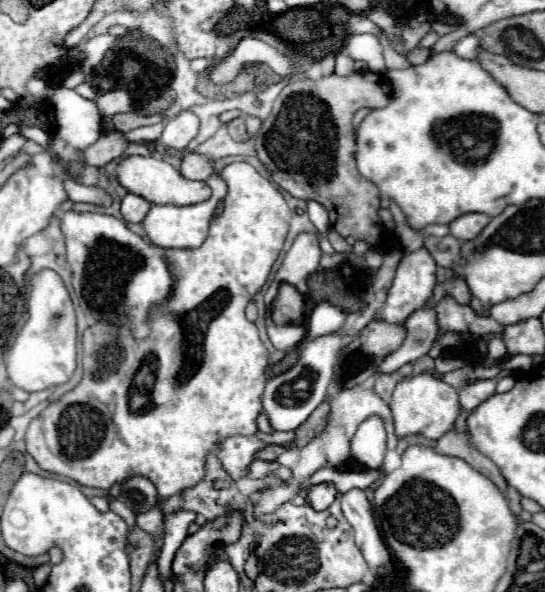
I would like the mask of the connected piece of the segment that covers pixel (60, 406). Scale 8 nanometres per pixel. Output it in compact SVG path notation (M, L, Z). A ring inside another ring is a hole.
M232 163L228 165L222 175L220 175L226 183L228 183L228 195L224 199L224 213L216 219L212 219L210 223L210 233L208 239L198 247L198 249L168 249L166 257L168 257L168 267L170 273L174 277L174 287L172 293L166 297L164 303L154 305L150 311L150 337L148 339L134 339L130 335L130 331L118 331L118 327L110 327L108 323L94 323L92 327L88 327L84 331L82 337L82 365L84 365L84 377L82 381L68 391L62 399L50 403L28 427L26 431L26 451L34 457L34 461L40 465L40 469L54 473L54 475L62 475L68 477L80 485L86 487L98 487L98 489L110 489L114 483L122 483L128 475L146 475L156 487L162 499L168 499L172 495L178 495L182 489L192 487L194 483L198 483L198 479L202 479L202 471L204 471L204 457L206 451L210 451L214 445L218 445L222 439L226 439L228 435L254 435L256 429L256 417L262 413L262 391L264 391L264 383L266 383L266 367L268 367L268 351L264 347L264 343L258 337L258 329L254 323L250 323L244 315L244 307L248 305L248 301L254 299L254 295L262 289L262 285L266 283L272 265L276 263L286 233L288 233L288 221L290 221L290 209L286 205L286 199L282 197L282 193L276 191L276 187L258 175L258 171L248 165L248 163Z

